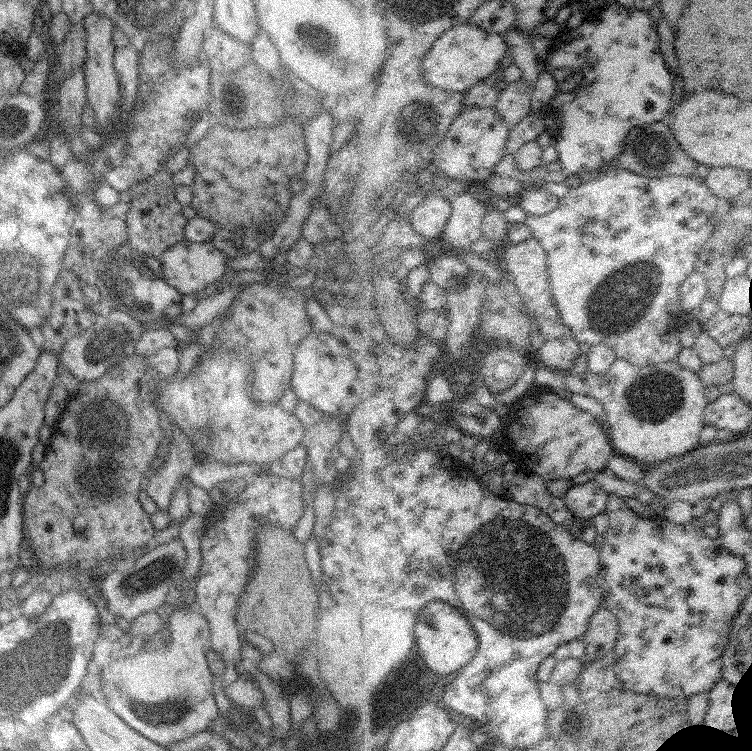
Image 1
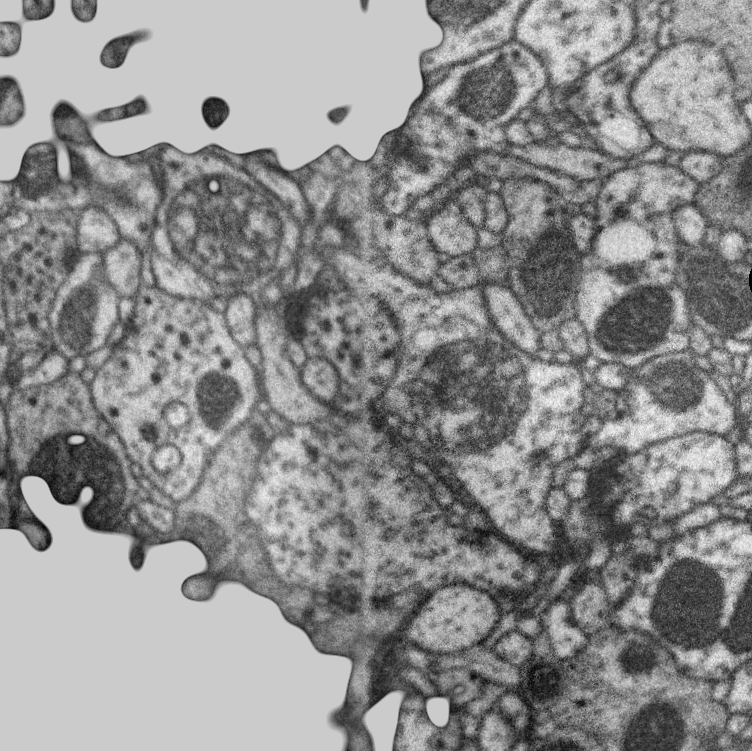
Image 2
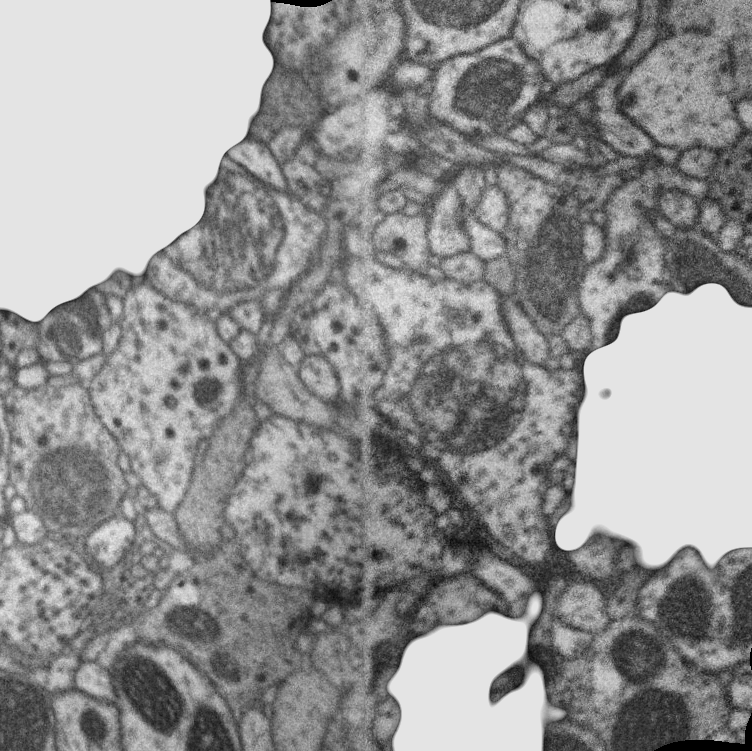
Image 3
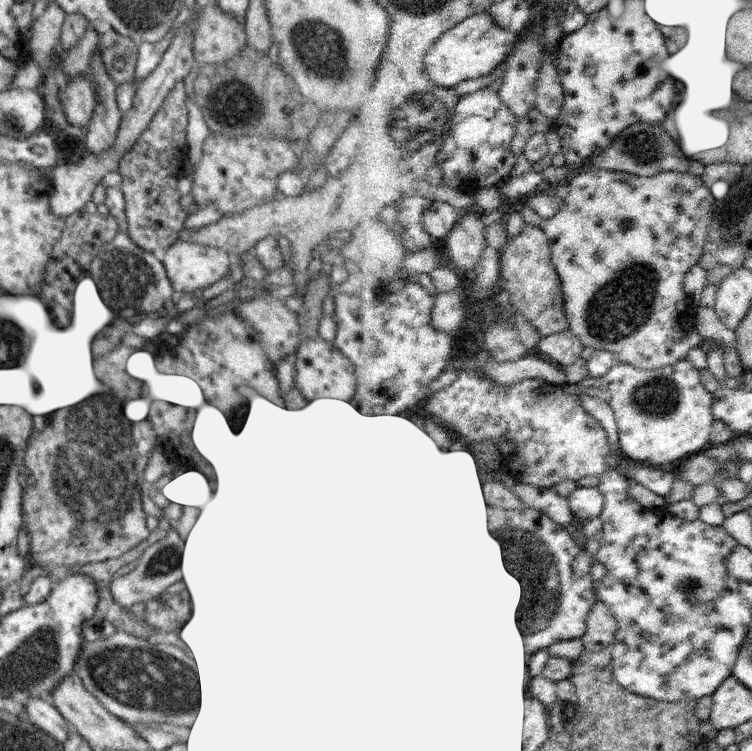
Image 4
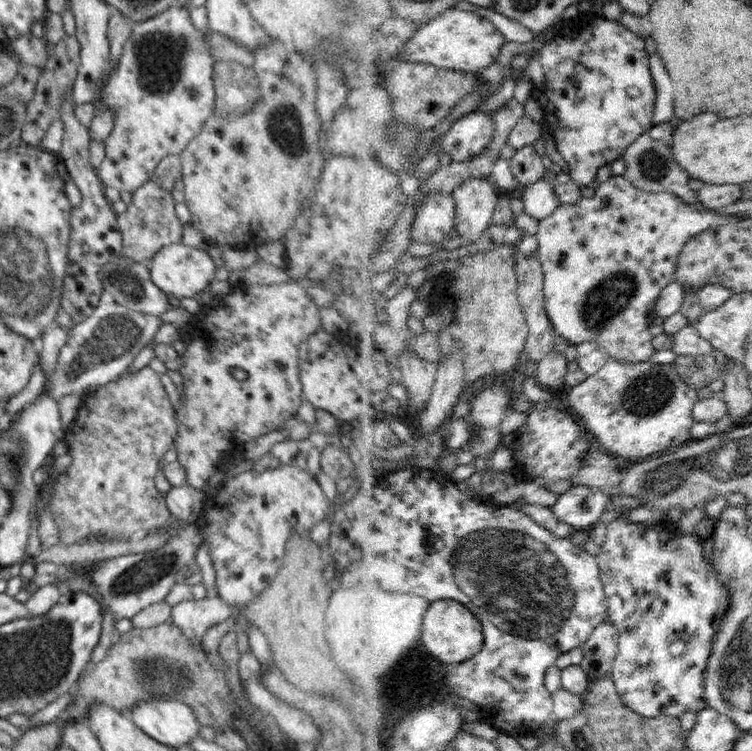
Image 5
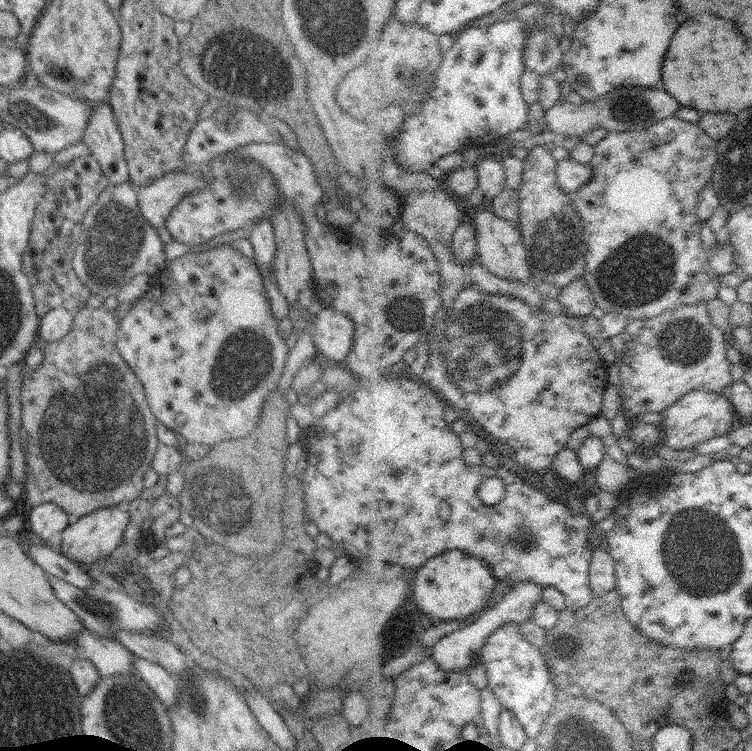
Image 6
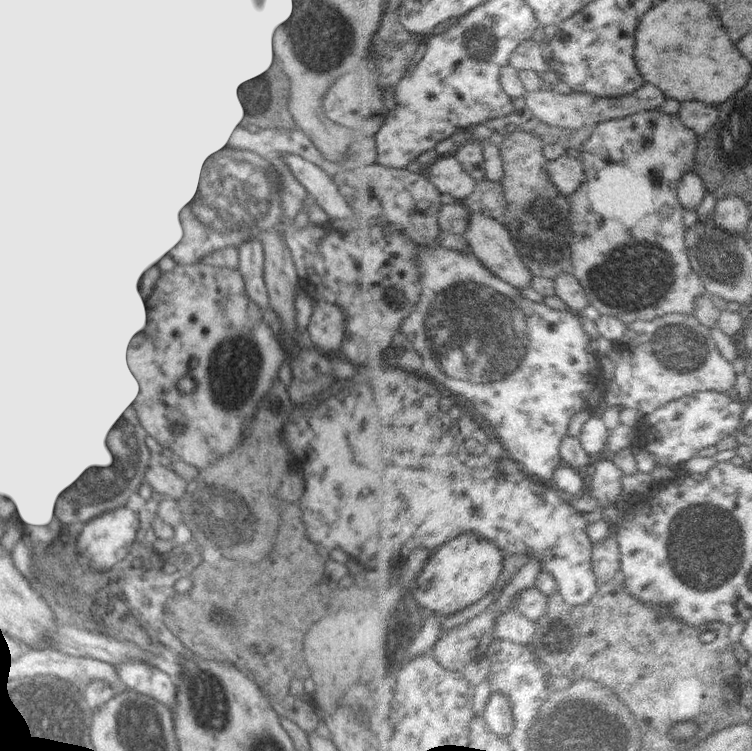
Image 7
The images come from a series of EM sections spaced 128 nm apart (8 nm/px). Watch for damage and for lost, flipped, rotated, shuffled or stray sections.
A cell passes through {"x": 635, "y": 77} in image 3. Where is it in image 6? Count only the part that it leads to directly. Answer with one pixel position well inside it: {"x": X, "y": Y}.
{"x": 710, "y": 68}

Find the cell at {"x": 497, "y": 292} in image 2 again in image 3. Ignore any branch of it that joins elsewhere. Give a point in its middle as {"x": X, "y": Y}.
{"x": 537, "y": 347}

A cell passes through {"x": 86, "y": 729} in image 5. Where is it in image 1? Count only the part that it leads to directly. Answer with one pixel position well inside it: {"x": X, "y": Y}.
{"x": 62, "y": 737}

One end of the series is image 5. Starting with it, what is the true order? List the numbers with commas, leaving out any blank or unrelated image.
5, 1, 4, 6, 7, 2, 3

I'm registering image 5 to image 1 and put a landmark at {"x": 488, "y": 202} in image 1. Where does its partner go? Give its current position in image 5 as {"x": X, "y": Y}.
{"x": 494, "y": 202}

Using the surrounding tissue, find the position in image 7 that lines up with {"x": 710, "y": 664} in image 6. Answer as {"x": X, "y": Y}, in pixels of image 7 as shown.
{"x": 721, "y": 649}

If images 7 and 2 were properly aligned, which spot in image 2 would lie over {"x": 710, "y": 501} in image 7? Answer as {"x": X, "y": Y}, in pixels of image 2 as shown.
{"x": 698, "y": 553}

